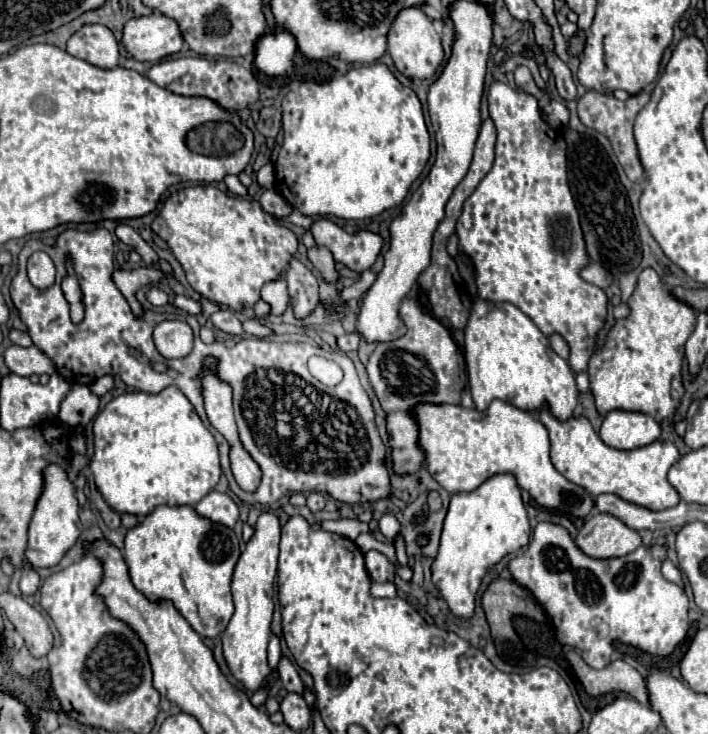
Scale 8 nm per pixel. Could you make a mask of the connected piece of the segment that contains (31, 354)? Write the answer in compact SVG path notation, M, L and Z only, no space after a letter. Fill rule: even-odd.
M11 345L5 351L5 365L21 377L29 377L33 373L37 373L37 375L43 375L43 373L53 375L55 373L55 365L51 363L51 359L35 345L31 345L31 347Z

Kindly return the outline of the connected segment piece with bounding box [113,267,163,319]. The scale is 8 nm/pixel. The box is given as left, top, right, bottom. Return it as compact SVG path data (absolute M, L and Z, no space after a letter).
M139 267L139 269L127 269L127 271L125 269L117 269L113 273L115 285L127 297L129 307L131 307L131 311L133 311L133 315L137 319L143 317L143 309L135 299L137 289L141 289L145 285L155 285L161 277L163 277L163 271L159 271L157 267Z

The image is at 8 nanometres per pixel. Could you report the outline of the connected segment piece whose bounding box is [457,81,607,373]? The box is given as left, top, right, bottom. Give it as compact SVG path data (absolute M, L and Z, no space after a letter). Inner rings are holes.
M493 81L487 95L489 115L497 129L497 153L491 171L465 201L463 213L457 221L459 251L469 255L477 269L479 297L491 303L513 303L541 329L543 335L559 333L571 347L569 365L577 371L587 371L587 361L595 349L595 337L607 317L607 295L603 289L583 281L579 269L589 263L579 215L573 195L567 185L565 145L553 131L529 93L515 91L507 83Z

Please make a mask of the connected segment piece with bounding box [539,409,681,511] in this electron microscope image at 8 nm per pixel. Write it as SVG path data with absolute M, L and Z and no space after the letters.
M543 409L539 413L539 421L549 429L551 461L555 469L569 481L585 487L591 495L611 493L651 511L663 511L675 507L681 501L677 489L667 481L667 471L681 459L675 443L655 441L639 449L619 451L605 445L585 417L557 421L547 409Z

